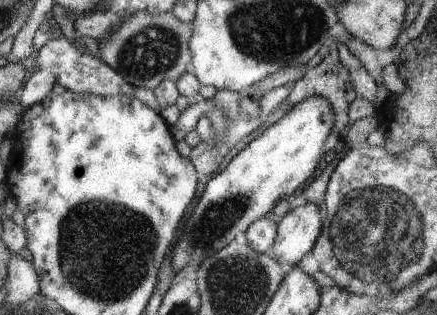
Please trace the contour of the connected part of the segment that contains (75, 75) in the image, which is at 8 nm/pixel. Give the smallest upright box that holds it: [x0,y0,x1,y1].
[17,37,133,109]

